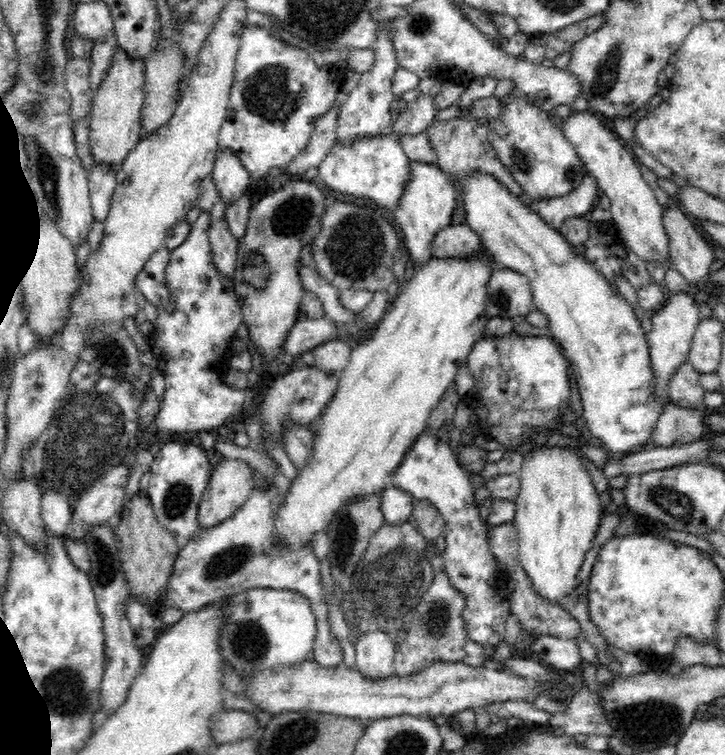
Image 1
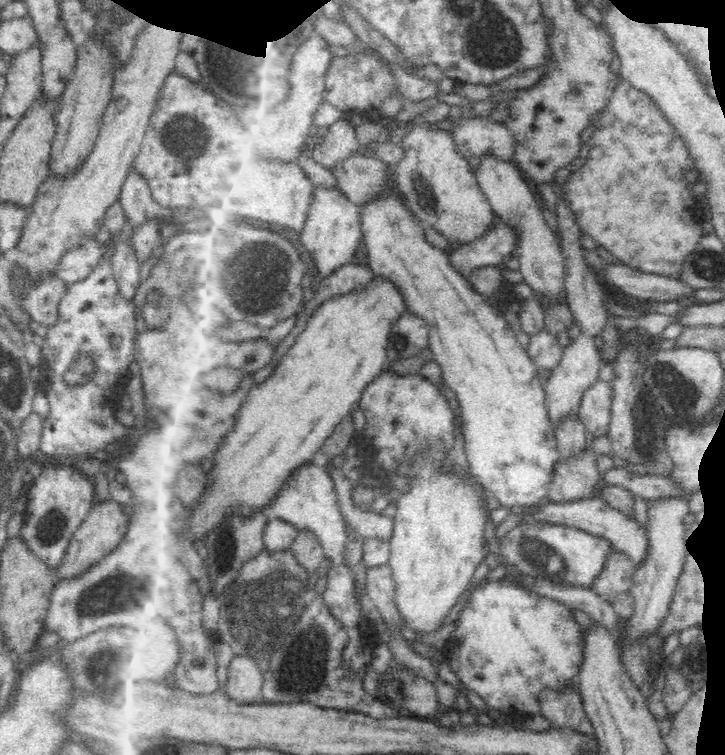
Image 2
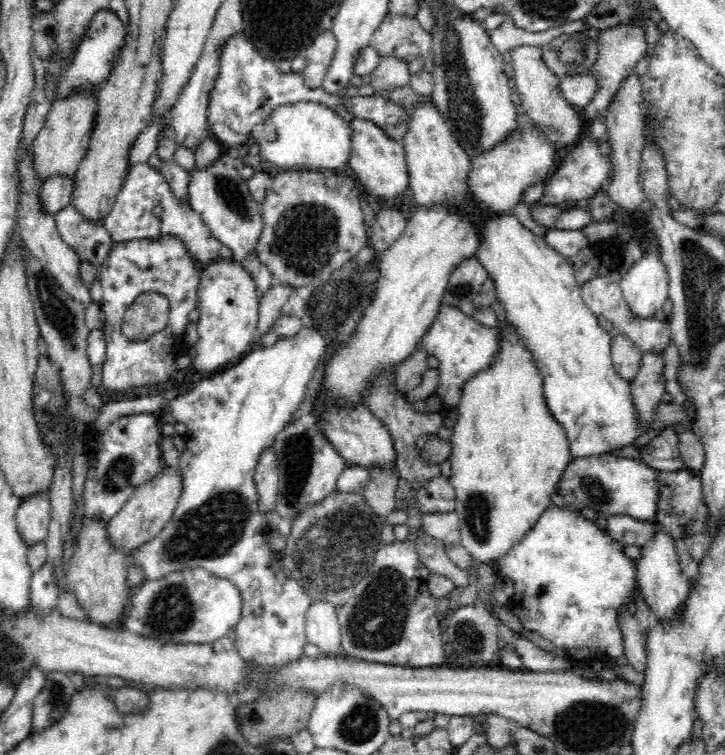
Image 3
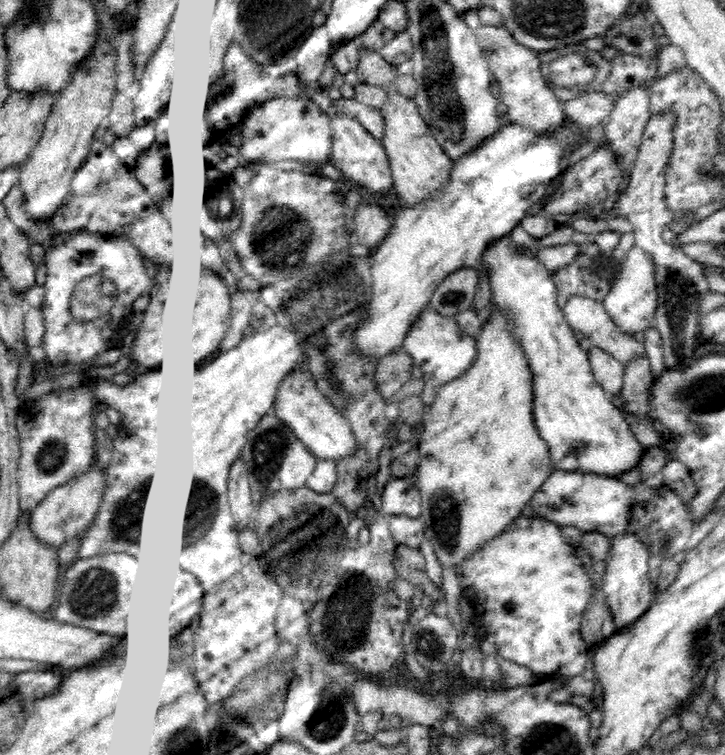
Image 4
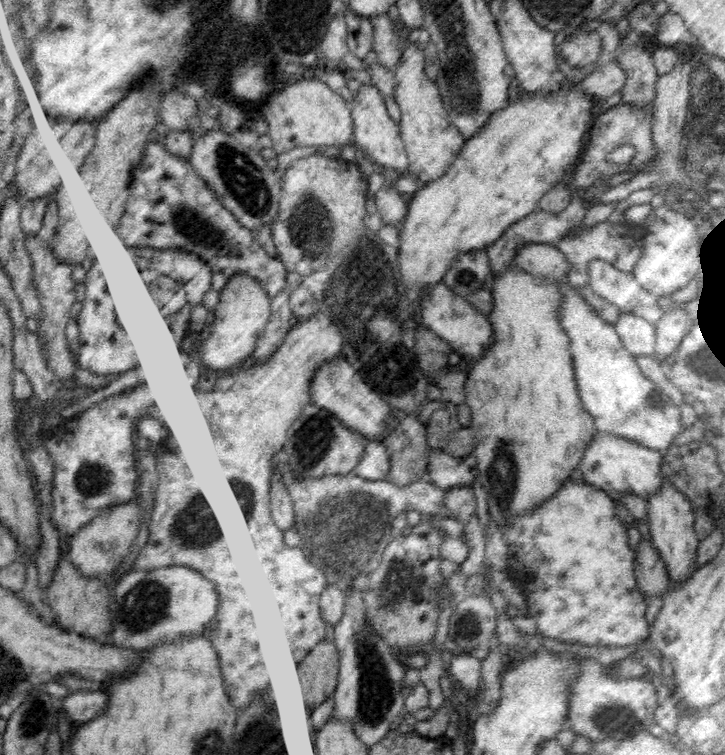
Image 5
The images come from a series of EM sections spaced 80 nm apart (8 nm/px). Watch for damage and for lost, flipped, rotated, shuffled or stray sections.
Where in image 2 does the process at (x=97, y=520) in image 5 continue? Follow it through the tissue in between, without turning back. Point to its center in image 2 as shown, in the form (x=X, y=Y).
(x=103, y=530)

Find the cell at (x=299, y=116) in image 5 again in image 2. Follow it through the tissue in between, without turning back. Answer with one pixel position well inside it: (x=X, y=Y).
(x=270, y=193)

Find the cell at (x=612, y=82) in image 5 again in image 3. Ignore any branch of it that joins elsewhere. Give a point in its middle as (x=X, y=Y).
(x=577, y=90)

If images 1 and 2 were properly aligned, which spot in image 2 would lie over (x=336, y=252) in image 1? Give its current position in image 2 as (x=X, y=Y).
(x=239, y=283)

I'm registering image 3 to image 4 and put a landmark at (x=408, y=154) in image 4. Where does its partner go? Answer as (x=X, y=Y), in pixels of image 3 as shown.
(x=423, y=145)

